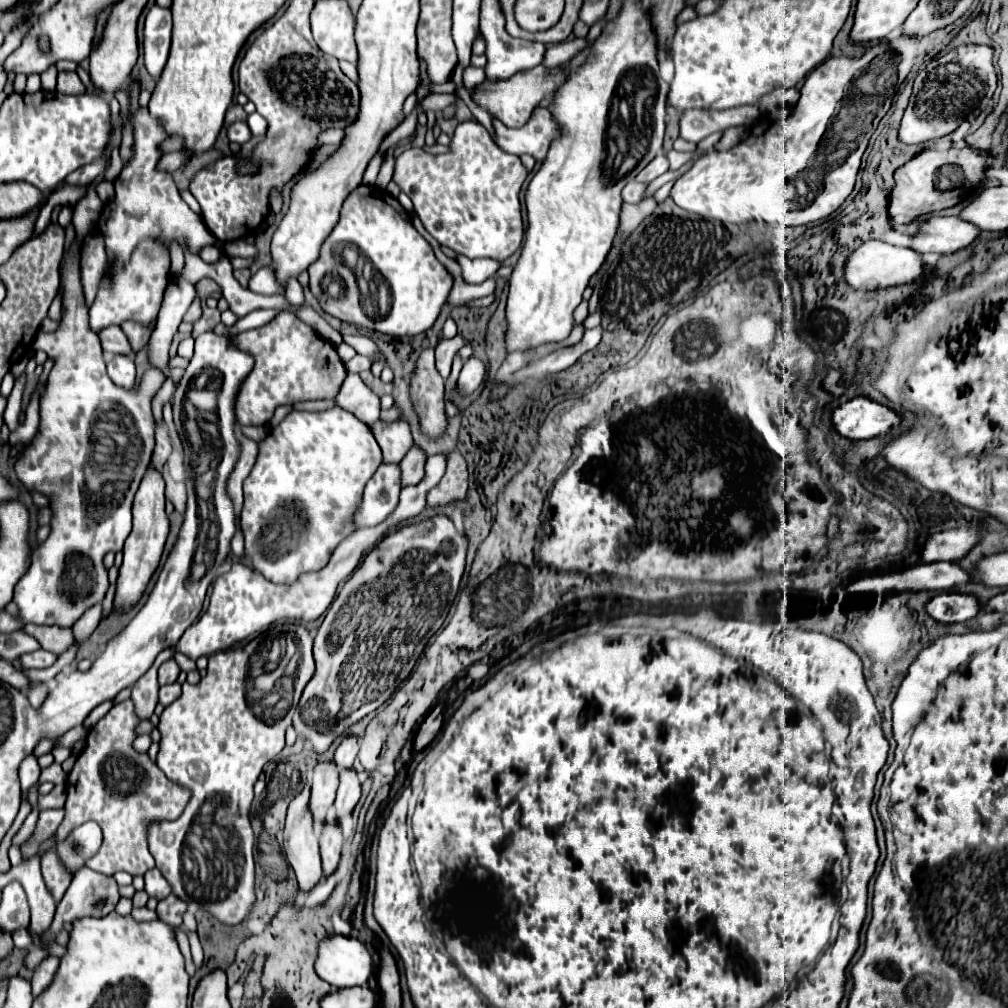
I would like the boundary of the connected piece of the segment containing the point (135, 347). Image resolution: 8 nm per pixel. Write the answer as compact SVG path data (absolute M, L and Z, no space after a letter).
M124 322L122 324L122 330L130 342L130 348L132 348L132 356L136 356L148 342L150 334L152 334L152 328L144 328L142 324L132 324L132 322Z

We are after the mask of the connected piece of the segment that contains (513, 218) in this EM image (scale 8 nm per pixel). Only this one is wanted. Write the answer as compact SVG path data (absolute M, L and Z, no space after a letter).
M472 122L458 124L450 152L448 154L430 154L424 148L408 148L396 158L394 166L394 182L400 186L402 192L410 196L414 202L414 212L422 220L424 228L442 244L452 248L456 254L468 258L491 258L502 262L512 256L522 244L522 216L520 216L520 198L518 192L528 176L528 170L520 162L518 156L500 152L494 140L490 138L488 130Z

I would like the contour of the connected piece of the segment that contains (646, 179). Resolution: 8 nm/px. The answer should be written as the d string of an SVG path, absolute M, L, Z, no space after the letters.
M658 154L658 156L636 176L636 182L650 184L650 182L656 180L658 176L662 176L666 170L668 170L668 158L666 158L664 154Z

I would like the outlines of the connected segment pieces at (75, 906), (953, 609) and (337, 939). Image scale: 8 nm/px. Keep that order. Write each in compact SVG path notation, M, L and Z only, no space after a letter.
M82 868L74 874L62 902L56 908L54 922L48 932L44 932L46 940L62 930L64 922L72 922L80 916L106 916L110 914L120 900L118 884L112 876L94 872L90 868Z
M942 592L926 604L926 614L942 624L966 622L980 612L980 600L966 594Z
M330 934L318 942L314 970L334 988L366 986L372 976L372 956L356 938Z

